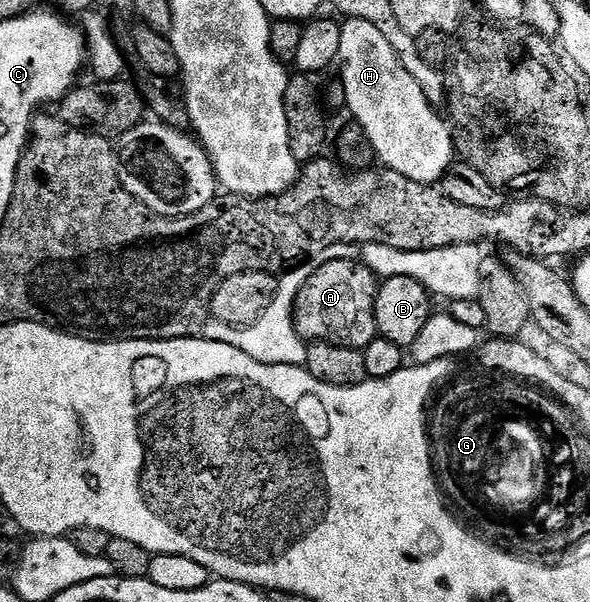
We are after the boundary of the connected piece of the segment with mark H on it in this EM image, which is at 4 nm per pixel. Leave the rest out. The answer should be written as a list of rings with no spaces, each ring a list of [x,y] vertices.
[[[346,19],[341,24],[341,33],[339,81],[346,88],[345,108],[354,116],[353,120],[364,133],[368,147],[376,159],[377,156],[381,159],[380,163],[384,167],[403,174],[403,178],[411,178],[411,182],[436,185],[455,163],[455,141],[446,117],[437,113],[440,111],[427,98],[427,94],[423,94],[419,82],[415,82],[415,78],[407,74],[403,62],[399,62],[391,42],[387,42],[387,38],[383,38],[383,34],[379,34],[378,28],[371,26],[371,22]]]

